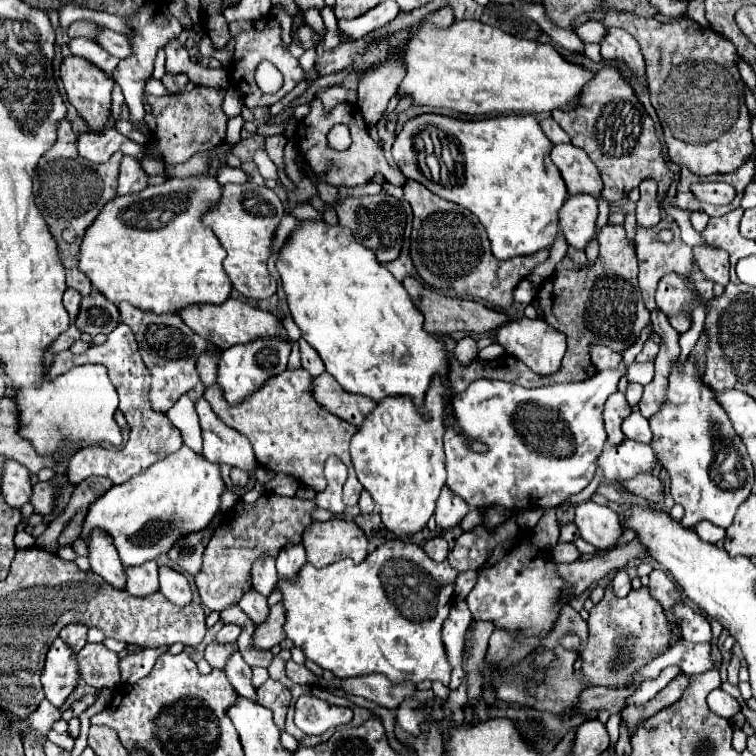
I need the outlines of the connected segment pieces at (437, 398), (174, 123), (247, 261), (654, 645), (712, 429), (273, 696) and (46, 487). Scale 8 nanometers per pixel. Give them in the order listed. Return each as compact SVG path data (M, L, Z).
M441 376L431 380L423 406L415 406L411 398L383 398L367 414L357 434L351 438L351 458L363 488L373 496L377 510L381 514L387 530L395 534L419 532L427 520L433 516L435 502L441 488L445 486L445 454L443 454L443 434L445 434L445 382Z
M195 86L191 92L169 94L169 96L151 96L147 94L147 104L153 110L157 120L155 140L159 144L159 152L165 162L179 164L187 162L193 154L213 150L217 144L225 140L225 124L227 116L221 110L221 102L227 90L211 88L211 86Z
M251 180L245 184L225 184L221 188L219 202L203 214L203 224L215 232L215 236L227 252L223 268L231 278L233 288L245 298L263 300L271 298L277 290L275 278L271 278L267 272L267 258L273 232L283 214L285 208L277 194L267 186L257 186Z
M609 584L605 588L603 600L589 612L587 624L589 624L589 640L587 640L587 646L583 646L583 650L581 650L581 658L583 658L581 672L591 686L629 686L629 684L635 684L633 676L637 674L637 670L641 670L653 658L667 652L675 640L675 636L673 636L675 630L669 626L665 614L661 612L659 602L649 594L647 586L641 586L639 590L631 590L625 598L619 598L613 594L611 584Z
M691 356L687 358L683 372L677 372L673 366L667 400L649 422L653 432L651 448L671 478L671 496L685 508L681 524L693 528L697 522L709 520L723 528L731 526L737 508L751 494L755 470L741 438L731 428L725 410L701 382Z
M271 678L257 690L257 702L273 712L273 720L279 726L279 730L285 730L285 714L289 700L291 700L289 690L281 682L275 682Z
M49 482L33 484L33 494L31 494L29 502L33 504L35 514L49 514L55 506L55 496L53 496L51 484Z

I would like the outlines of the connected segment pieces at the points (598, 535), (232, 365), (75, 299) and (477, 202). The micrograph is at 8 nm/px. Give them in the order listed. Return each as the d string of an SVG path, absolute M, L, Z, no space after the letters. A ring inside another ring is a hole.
M581 502L575 510L575 526L579 536L593 544L597 550L609 550L621 536L621 520L619 516L595 502Z
M285 336L255 338L247 344L237 344L237 346L231 346L229 350L225 350L219 360L219 376L217 376L217 384L223 388L225 400L231 404L237 404L245 396L249 396L253 390L263 386L265 380L287 370L289 354L291 354L291 340Z
M67 288L65 296L63 296L63 306L69 312L71 320L75 320L77 312L79 312L79 302L81 302L81 294L77 290L73 290L73 288Z
M419 114L403 124L401 132L397 134L397 138L393 142L391 152L393 152L393 158L399 166L399 170L405 174L405 178L423 184L433 194L437 194L445 200L451 200L459 206L469 208L483 222L483 226L487 230L493 256L497 260L509 260L515 256L527 256L527 254L539 252L543 248L549 248L559 230L557 212L567 198L567 188L565 188L565 182L563 182L557 166L549 158L551 148L553 148L551 140L543 134L539 122L531 114L501 114L501 116L493 116L493 118L483 118L483 120L459 120L459 118L451 118L451 116L441 116L441 114ZM427 124L433 124L437 128L441 128L443 132L455 136L461 144L461 150L465 148L465 152L463 152L465 168L463 168L461 184L441 186L421 174L417 160L413 158L413 136L419 134Z

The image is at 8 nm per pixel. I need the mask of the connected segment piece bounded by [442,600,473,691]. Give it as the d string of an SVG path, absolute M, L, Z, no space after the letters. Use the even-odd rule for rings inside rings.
M457 600L455 606L451 608L451 614L442 627L442 640L445 646L446 655L452 666L452 673L449 687L452 691L456 690L464 679L462 669L462 655L464 650L465 633L469 624L473 622L471 612L467 608L465 600Z

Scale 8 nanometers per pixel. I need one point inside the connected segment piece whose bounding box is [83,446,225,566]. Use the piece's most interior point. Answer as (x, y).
(179, 495)

